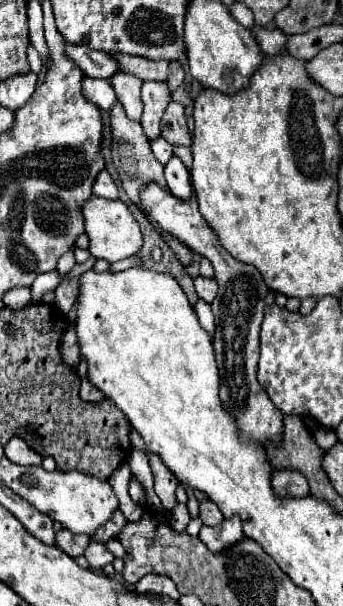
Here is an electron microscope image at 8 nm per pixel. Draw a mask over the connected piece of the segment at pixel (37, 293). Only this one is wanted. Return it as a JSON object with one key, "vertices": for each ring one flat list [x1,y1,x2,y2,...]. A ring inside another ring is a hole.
{"vertices":[[56,269,50,273,38,273,34,283,30,285,30,293,32,293,32,303,42,303,44,293,48,291,56,291,56,287,66,279,66,275,60,275]]}

